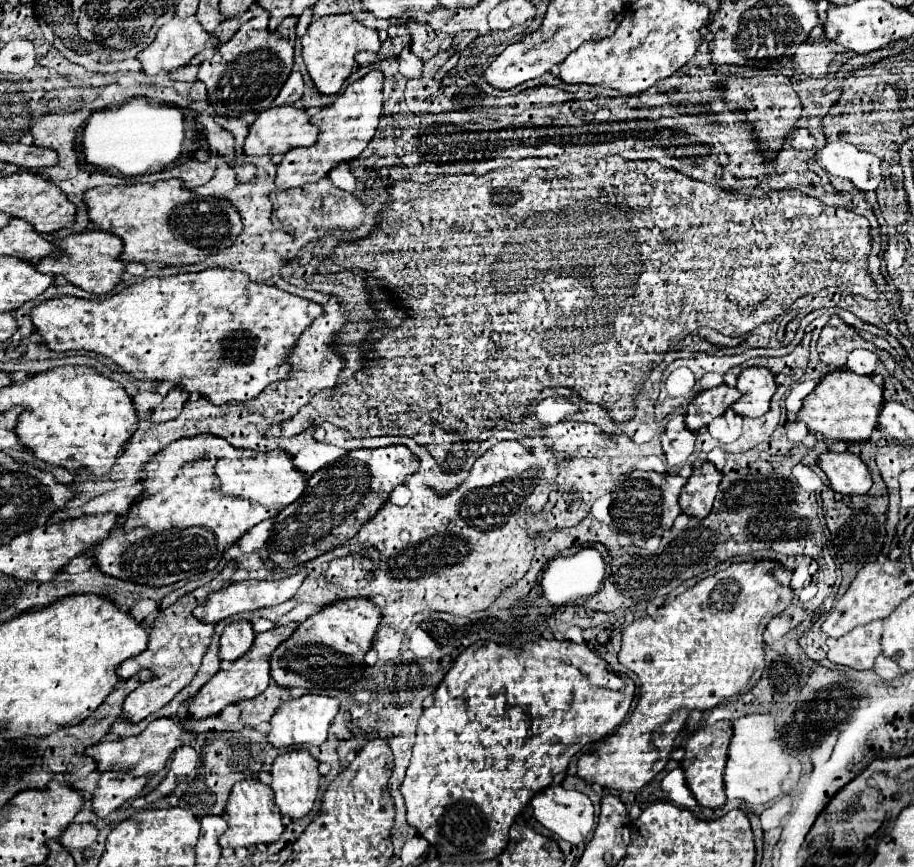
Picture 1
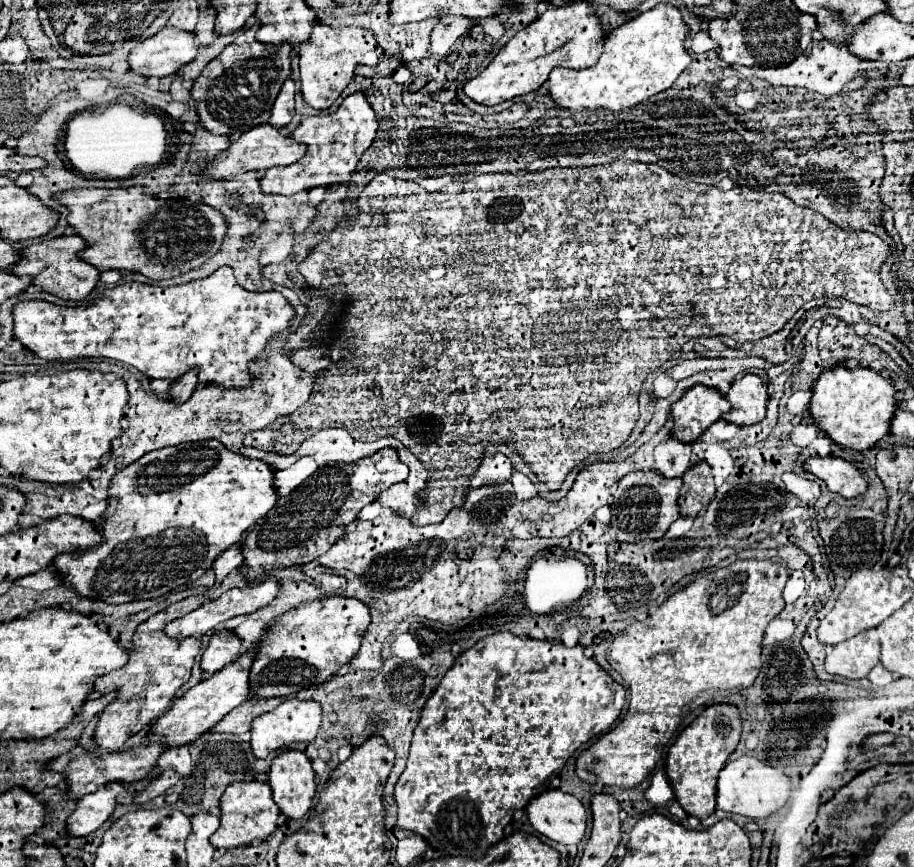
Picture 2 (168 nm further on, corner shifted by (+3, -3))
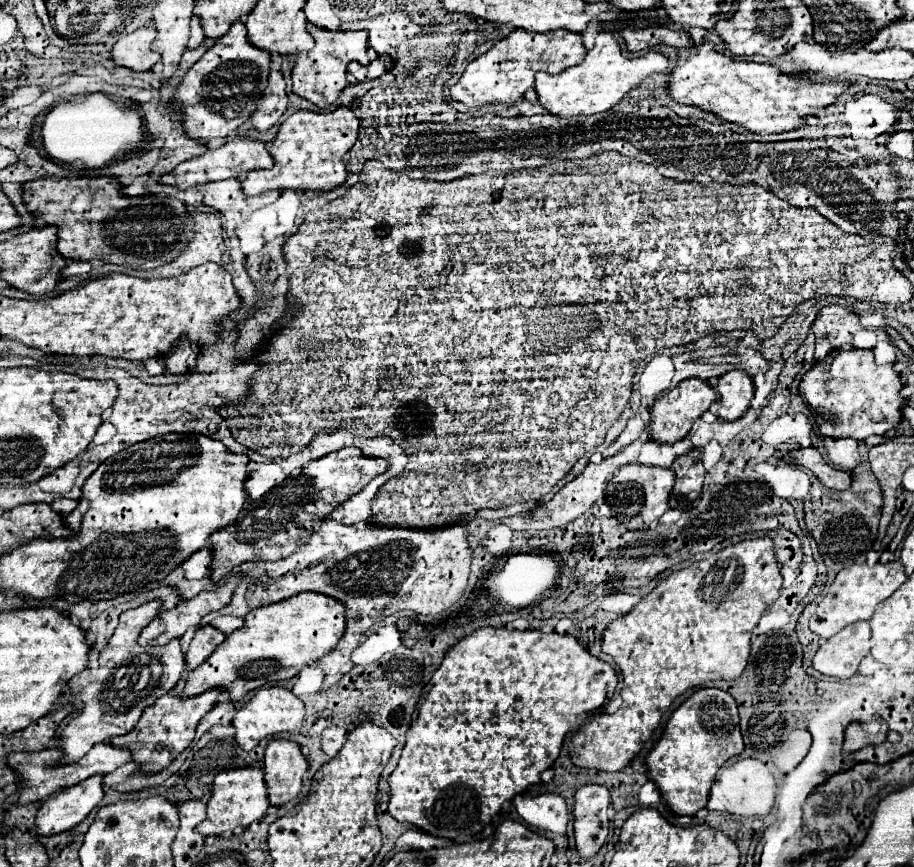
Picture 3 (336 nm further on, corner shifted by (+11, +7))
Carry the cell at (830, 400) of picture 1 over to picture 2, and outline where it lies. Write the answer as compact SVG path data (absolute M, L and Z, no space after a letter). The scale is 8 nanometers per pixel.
M834 366L822 372L814 386L808 410L814 422L840 446L850 450L868 450L874 448L886 434L890 434L890 420L898 408L894 398L896 388L890 380L882 378L880 372L872 368L856 366L848 370L846 366Z

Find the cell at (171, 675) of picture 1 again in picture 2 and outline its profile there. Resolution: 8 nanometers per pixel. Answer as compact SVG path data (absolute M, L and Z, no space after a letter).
M190 596L186 600L170 604L166 610L144 620L132 636L132 648L128 650L126 666L118 668L106 676L96 678L96 682L94 682L96 692L100 692L100 694L108 694L114 690L118 692L116 700L100 712L98 724L94 728L94 740L100 748L120 750L130 736L138 734L144 726L148 726L152 720L162 716L166 712L166 708L170 706L172 698L176 696L176 692L180 690L180 686L184 686L188 682L194 658L200 650L200 640L198 638L186 638L186 640L168 638L164 634L164 626L168 622L188 614L190 610L196 610L204 600L208 600L208 598Z

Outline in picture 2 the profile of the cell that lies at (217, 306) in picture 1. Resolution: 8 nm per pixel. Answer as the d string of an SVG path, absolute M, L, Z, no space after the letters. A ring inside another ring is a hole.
M224 266L220 270L216 270L214 274L210 274L204 280L194 280L182 286L172 286L172 288L160 288L160 286L148 286L148 284L140 284L140 282L124 282L112 288L112 294L100 298L98 302L90 304L90 306L72 306L72 308L62 308L62 306L54 306L50 302L42 302L42 300L34 300L34 302L16 302L12 306L12 316L14 316L14 338L18 338L22 342L24 348L28 348L30 352L34 352L36 356L44 358L44 360L74 360L74 358L114 358L118 362L124 362L128 366L134 366L136 370L140 370L142 374L146 374L148 378L166 378L166 380L176 380L180 378L184 372L188 372L190 368L198 368L198 380L206 382L206 384L218 384L224 388L242 388L248 386L248 382L252 382L252 376L248 374L248 364L254 356L258 356L270 338L282 334L284 330L288 330L290 320L294 318L294 308L286 302L286 298L278 292L248 292L242 286L236 284L232 268ZM102 320L102 332L98 332L98 324Z

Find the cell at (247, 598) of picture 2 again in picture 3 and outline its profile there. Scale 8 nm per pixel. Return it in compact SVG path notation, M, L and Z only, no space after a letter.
M242 576L232 580L232 584L220 586L210 592L200 592L198 596L190 600L182 600L176 608L160 612L140 634L140 644L142 646L154 646L154 644L166 644L172 638L184 636L186 630L196 628L202 620L202 616L224 608L234 594L234 588L240 584Z

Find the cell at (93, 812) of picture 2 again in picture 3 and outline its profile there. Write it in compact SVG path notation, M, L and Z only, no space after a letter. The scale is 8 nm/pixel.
M92 776L76 786L60 790L42 802L36 814L38 834L60 834L80 824L104 798L102 776Z

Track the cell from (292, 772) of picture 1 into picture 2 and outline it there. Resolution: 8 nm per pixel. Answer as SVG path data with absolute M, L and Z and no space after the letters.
M284 750L272 760L268 784L274 792L280 812L286 818L304 818L312 808L316 794L316 774L310 758L298 750Z

